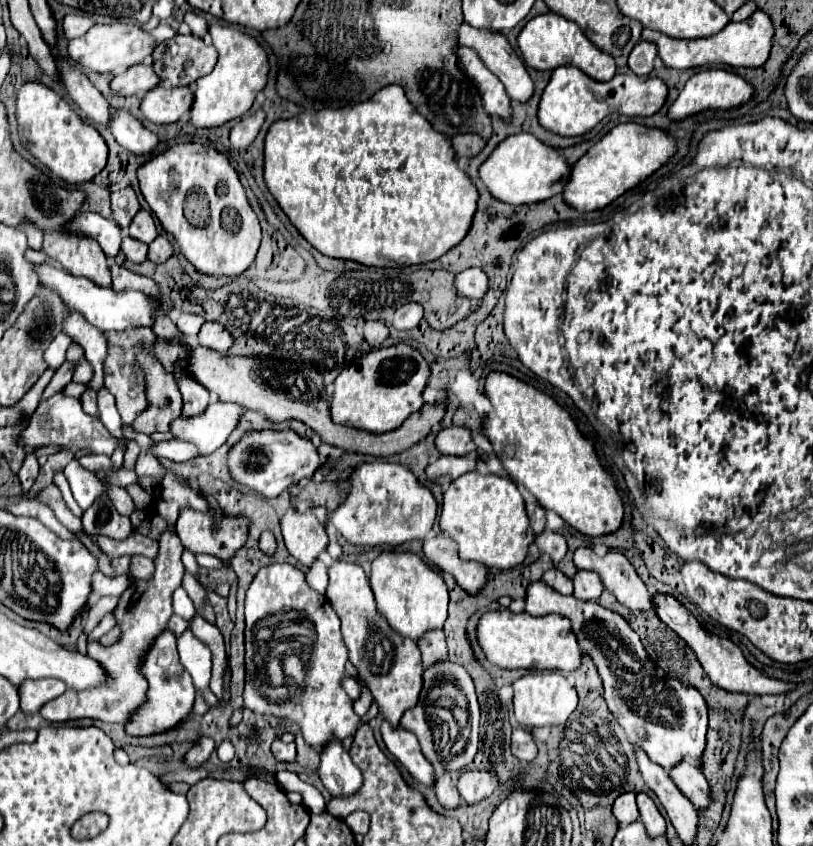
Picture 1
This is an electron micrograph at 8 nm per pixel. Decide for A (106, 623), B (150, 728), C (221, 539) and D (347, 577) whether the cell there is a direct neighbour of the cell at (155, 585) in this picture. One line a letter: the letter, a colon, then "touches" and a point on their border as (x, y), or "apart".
A: touches (115, 617)
B: touches (143, 676)
C: touches (178, 537)
D: apart

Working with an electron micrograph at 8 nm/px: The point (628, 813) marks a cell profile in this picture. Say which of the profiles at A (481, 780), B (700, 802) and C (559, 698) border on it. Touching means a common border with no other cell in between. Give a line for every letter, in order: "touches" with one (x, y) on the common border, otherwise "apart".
A: apart
B: apart
C: apart

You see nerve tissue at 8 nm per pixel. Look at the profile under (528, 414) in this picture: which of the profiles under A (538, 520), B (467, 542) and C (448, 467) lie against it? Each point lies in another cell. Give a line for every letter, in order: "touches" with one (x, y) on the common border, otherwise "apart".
A: touches (540, 504)
B: touches (511, 479)
C: apart

